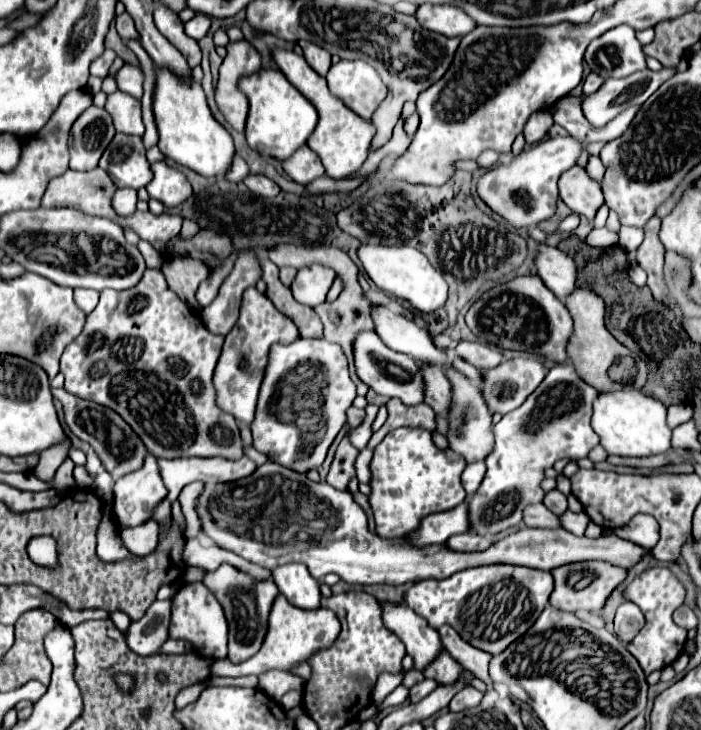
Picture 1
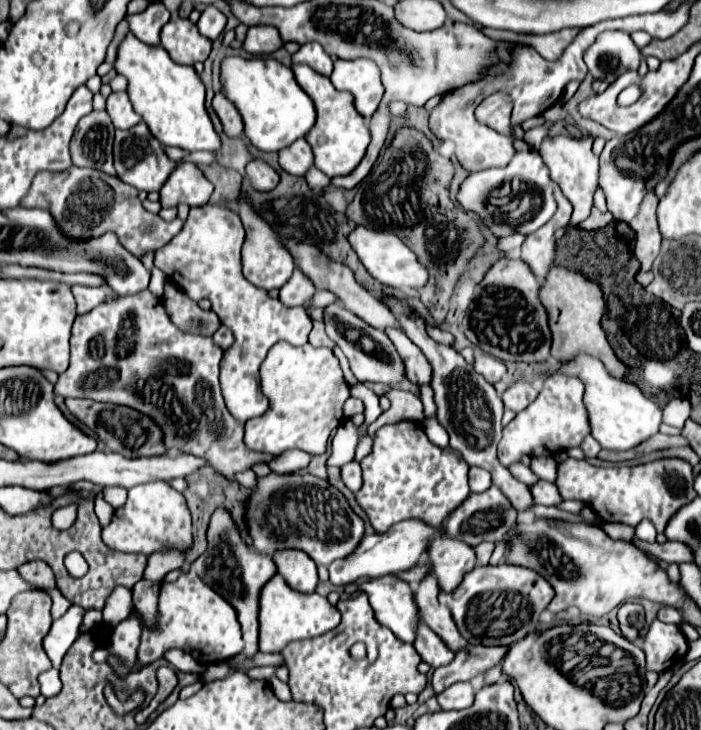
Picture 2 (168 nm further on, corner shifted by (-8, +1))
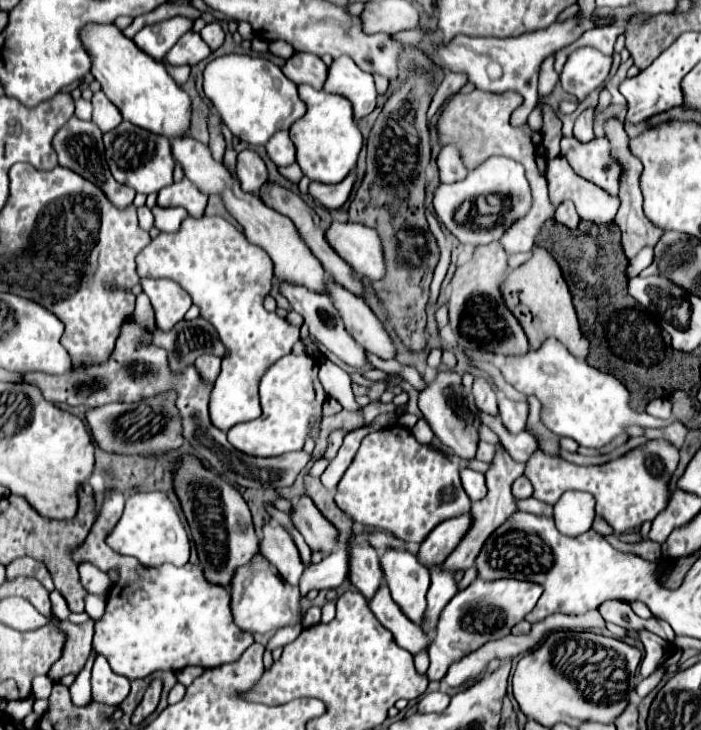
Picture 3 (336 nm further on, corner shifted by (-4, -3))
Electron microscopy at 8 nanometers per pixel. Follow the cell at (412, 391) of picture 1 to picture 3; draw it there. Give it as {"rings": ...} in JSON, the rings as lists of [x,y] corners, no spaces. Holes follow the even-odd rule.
{"rings":[[[277,281],[277,285],[283,289],[283,295],[289,299],[291,309],[299,311],[305,319],[305,325],[309,325],[309,333],[327,349],[331,351],[335,357],[339,357],[339,361],[343,361],[349,369],[355,371],[365,371],[369,367],[367,361],[367,353],[363,347],[357,345],[357,341],[351,337],[351,333],[345,329],[343,317],[339,315],[339,311],[335,309],[335,305],[331,303],[329,297],[319,297],[319,293],[307,293],[307,289],[295,289],[291,285],[283,285],[281,281]]]}

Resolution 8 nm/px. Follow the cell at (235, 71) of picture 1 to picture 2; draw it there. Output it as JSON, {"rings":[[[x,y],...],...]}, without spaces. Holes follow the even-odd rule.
{"rings":[[[219,91],[213,97],[213,111],[217,113],[221,125],[223,125],[223,133],[227,137],[239,137],[243,133],[243,121],[241,115],[237,113],[235,105]]]}

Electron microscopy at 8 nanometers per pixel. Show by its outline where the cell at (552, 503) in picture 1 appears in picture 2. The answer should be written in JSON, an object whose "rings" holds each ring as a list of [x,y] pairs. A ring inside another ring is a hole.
{"rings":[[[537,481],[529,489],[531,489],[533,497],[535,497],[535,503],[539,503],[539,505],[557,505],[557,503],[561,503],[561,495],[555,489],[555,483]]]}

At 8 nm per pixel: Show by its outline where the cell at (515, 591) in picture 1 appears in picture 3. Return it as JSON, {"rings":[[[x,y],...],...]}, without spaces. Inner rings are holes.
{"rings":[[[477,577],[469,587],[459,591],[441,611],[441,617],[437,621],[437,635],[429,649],[431,665],[427,677],[433,681],[441,681],[451,661],[465,657],[467,653],[479,649],[481,645],[493,639],[511,635],[511,629],[517,625],[517,621],[523,621],[525,615],[537,605],[541,593],[543,593],[541,585],[535,585],[531,581],[517,579],[485,581]]]}

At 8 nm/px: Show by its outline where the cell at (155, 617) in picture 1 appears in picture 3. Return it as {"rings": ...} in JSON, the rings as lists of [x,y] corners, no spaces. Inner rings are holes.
{"rings":[[[97,655],[93,665],[93,675],[91,675],[91,689],[95,701],[107,705],[119,705],[129,695],[131,683],[129,679],[109,671],[107,659],[103,655]]]}

